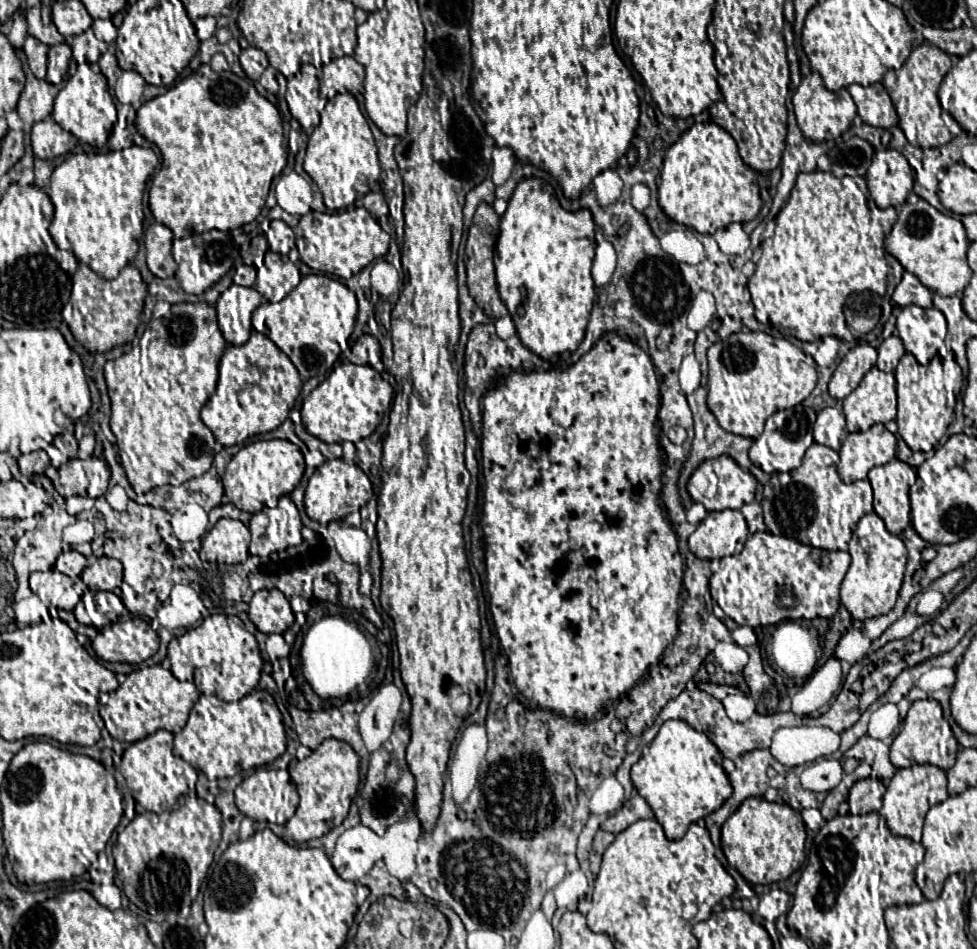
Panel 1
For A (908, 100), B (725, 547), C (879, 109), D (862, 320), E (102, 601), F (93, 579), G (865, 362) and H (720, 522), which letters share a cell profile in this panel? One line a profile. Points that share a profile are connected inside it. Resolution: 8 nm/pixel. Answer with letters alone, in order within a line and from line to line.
A
B H
C
D
E
F
G

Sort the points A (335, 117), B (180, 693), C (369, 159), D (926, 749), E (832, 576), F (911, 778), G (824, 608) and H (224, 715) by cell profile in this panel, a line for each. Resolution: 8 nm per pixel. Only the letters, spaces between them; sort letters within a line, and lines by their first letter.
A C
B
D
E G
F
H

